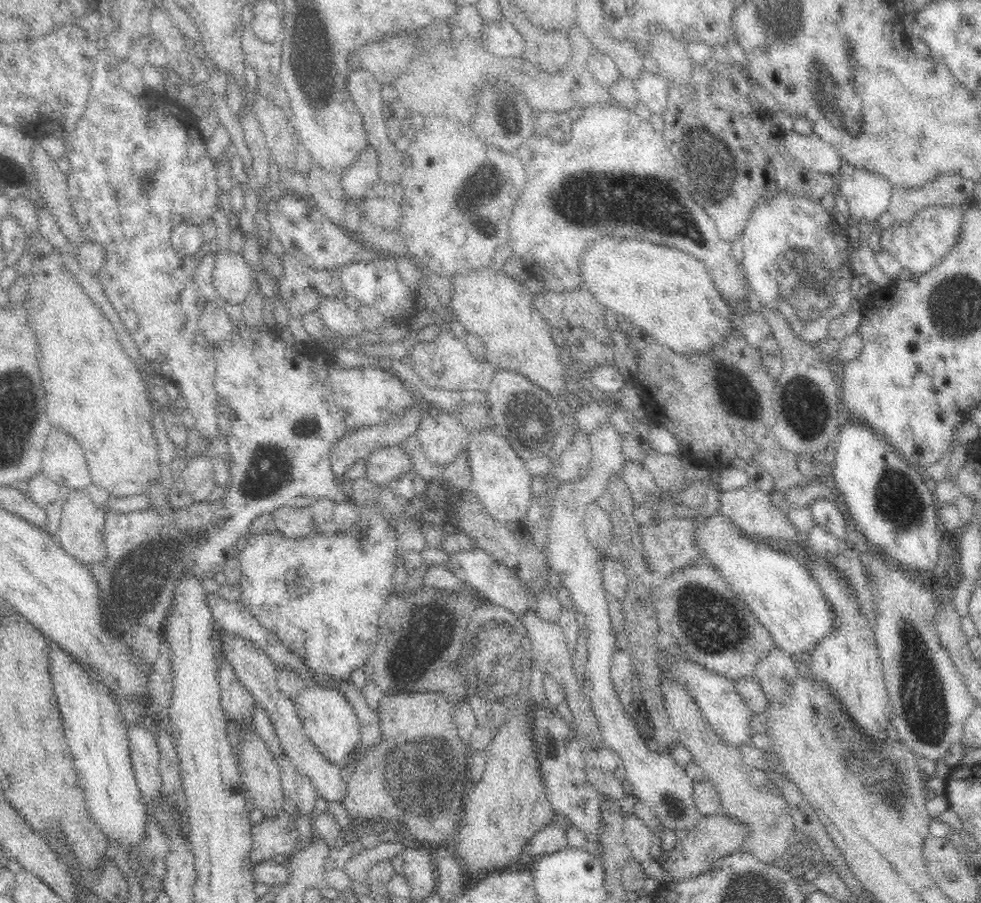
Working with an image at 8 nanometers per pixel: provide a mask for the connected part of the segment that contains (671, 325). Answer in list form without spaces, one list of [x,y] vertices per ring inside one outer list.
[[[604,236],[586,248],[586,254],[580,262],[580,276],[582,287],[598,304],[607,311],[616,312],[622,324],[626,324],[625,327],[634,324],[638,330],[648,334],[648,337],[654,336],[654,340],[658,340],[662,347],[672,348],[678,354],[690,354],[706,352],[704,348],[718,346],[720,340],[724,340],[732,310],[714,290],[704,264],[694,258],[688,258],[688,254],[680,250],[656,246],[636,238]]]

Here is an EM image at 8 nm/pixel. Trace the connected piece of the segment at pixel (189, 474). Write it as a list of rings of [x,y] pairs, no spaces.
[[[204,452],[200,455],[190,455],[190,460],[182,473],[182,481],[196,503],[210,502],[219,484],[215,479],[212,461]]]

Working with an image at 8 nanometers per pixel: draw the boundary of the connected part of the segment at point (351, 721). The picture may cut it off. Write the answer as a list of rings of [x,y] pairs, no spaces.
[[[320,686],[304,687],[292,699],[296,714],[313,747],[327,762],[343,768],[348,754],[354,747],[361,747],[359,720],[350,703],[335,689]]]

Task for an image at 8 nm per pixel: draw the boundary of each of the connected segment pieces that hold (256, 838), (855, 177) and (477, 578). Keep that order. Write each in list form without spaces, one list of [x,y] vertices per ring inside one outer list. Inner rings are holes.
[[[285,811],[266,818],[252,828],[251,834],[252,868],[266,861],[286,861],[299,851],[304,843],[300,838],[297,822]]]
[[[843,162],[836,174],[836,192],[841,195],[849,208],[850,217],[856,224],[874,223],[880,218],[880,214],[888,209],[890,202],[891,186],[881,175],[868,172],[866,169],[854,167]]]
[[[474,548],[467,551],[457,551],[448,556],[446,568],[456,578],[459,583],[463,584],[468,591],[482,594],[491,604],[501,606],[502,608],[512,611],[516,615],[521,615],[527,608],[529,594],[525,586],[513,576],[506,566],[498,564],[492,557],[488,556],[483,550]]]

